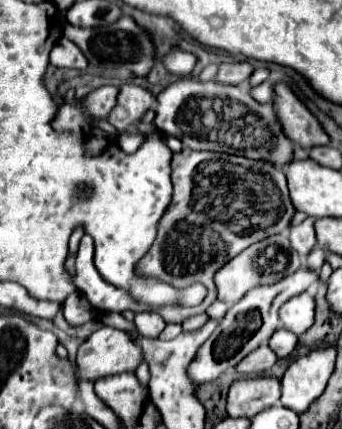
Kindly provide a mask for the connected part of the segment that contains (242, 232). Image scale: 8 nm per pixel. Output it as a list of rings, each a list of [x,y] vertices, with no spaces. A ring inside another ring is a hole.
[[[183,147],[179,153],[173,153],[171,171],[171,203],[163,213],[163,219],[159,221],[155,243],[135,265],[135,273],[161,279],[175,289],[185,289],[193,283],[207,287],[207,297],[197,307],[151,307],[151,311],[163,315],[167,323],[183,323],[187,317],[203,313],[215,301],[213,273],[221,265],[225,265],[249,245],[275,233],[285,233],[291,227],[293,203],[289,199],[283,167],[263,159],[255,161],[239,155],[193,151],[189,147]],[[197,179],[199,195],[195,193]]]

